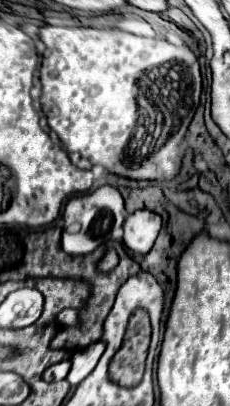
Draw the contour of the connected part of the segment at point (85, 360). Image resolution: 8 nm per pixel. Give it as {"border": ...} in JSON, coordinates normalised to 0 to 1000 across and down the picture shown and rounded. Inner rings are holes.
{"border":[[[413,840],[396,845],[378,860],[317,869],[309,879],[309,909],[287,929],[309,953],[330,953],[343,938],[357,938],[413,909],[430,879],[457,865],[457,845],[448,840]]]}

